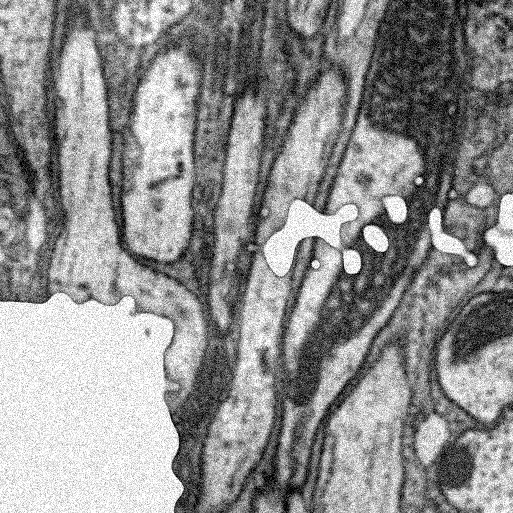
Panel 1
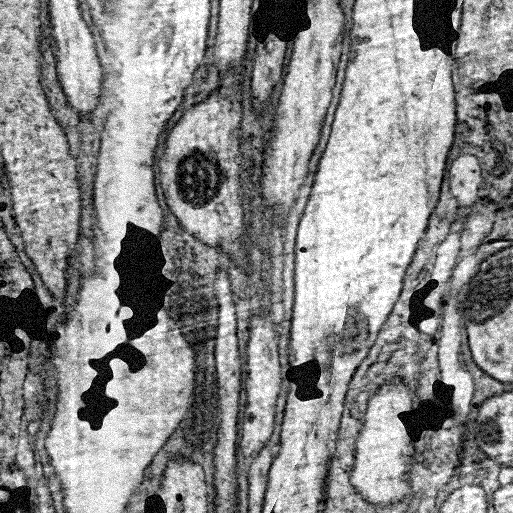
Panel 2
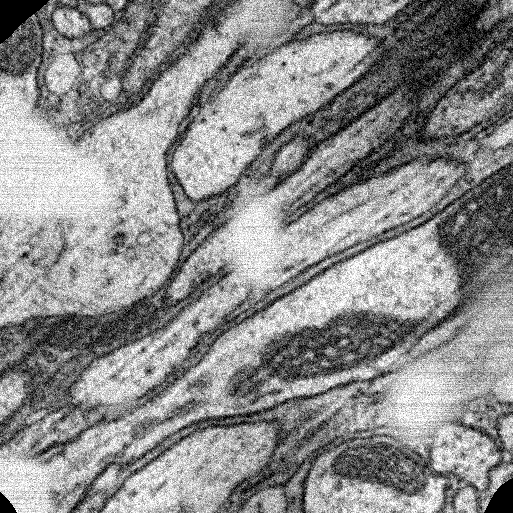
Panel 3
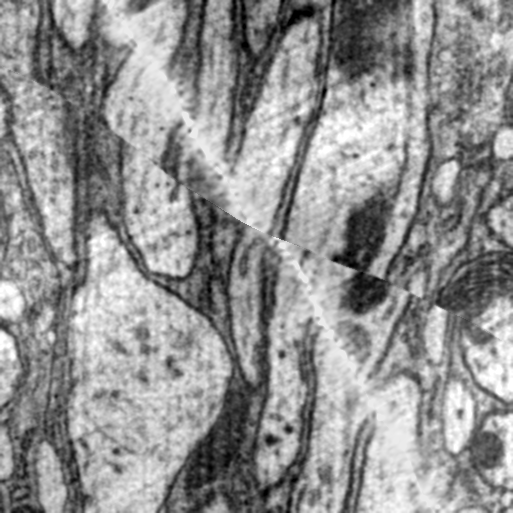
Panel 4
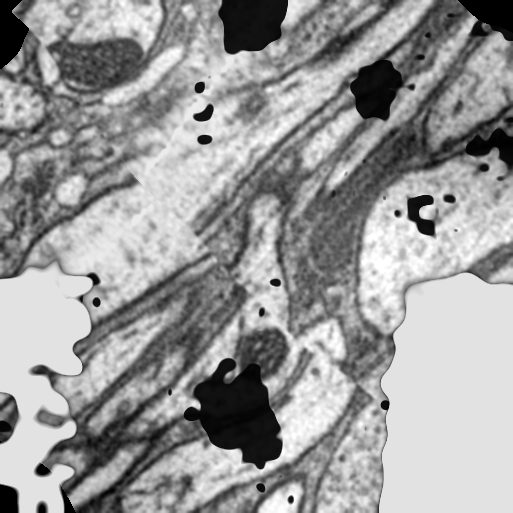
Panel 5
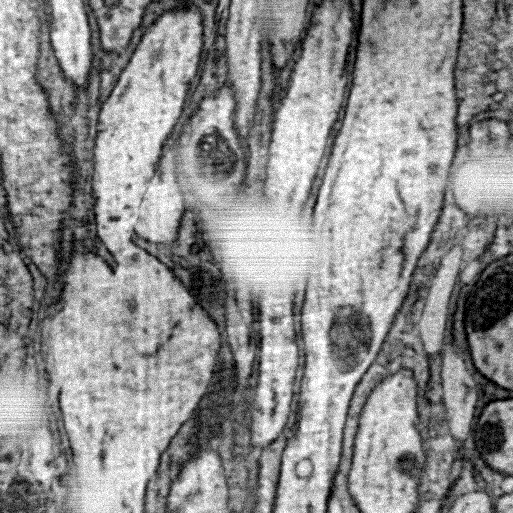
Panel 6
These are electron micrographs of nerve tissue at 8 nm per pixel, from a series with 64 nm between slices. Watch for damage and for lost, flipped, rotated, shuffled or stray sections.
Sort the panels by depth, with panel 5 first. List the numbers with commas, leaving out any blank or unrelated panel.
5, 2, 6, 4, 3, 1

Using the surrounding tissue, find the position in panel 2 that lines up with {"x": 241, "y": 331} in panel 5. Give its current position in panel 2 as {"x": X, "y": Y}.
{"x": 228, "y": 185}

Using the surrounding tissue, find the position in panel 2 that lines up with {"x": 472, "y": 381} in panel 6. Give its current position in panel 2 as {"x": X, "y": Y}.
{"x": 470, "y": 373}

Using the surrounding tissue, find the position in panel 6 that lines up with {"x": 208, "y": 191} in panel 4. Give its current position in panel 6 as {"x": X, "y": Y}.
{"x": 222, "y": 176}

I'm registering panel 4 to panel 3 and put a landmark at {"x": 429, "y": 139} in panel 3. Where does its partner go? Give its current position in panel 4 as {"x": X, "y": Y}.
{"x": 265, "y": 35}

